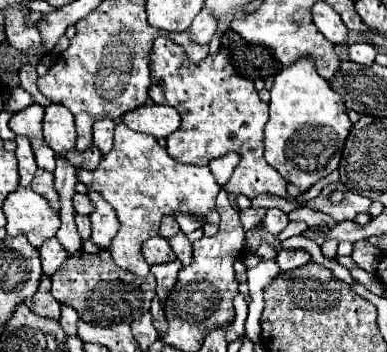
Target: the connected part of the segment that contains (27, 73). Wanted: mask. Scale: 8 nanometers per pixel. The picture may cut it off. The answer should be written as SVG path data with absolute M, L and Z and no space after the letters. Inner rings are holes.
M24 65L24 67L20 69L20 73L18 73L18 79L20 79L20 87L26 89L26 91L36 99L36 103L40 103L42 107L50 105L50 101L48 101L48 99L38 91L38 87L36 87L36 79L38 79L38 75L36 75L36 67L32 67L32 65Z

